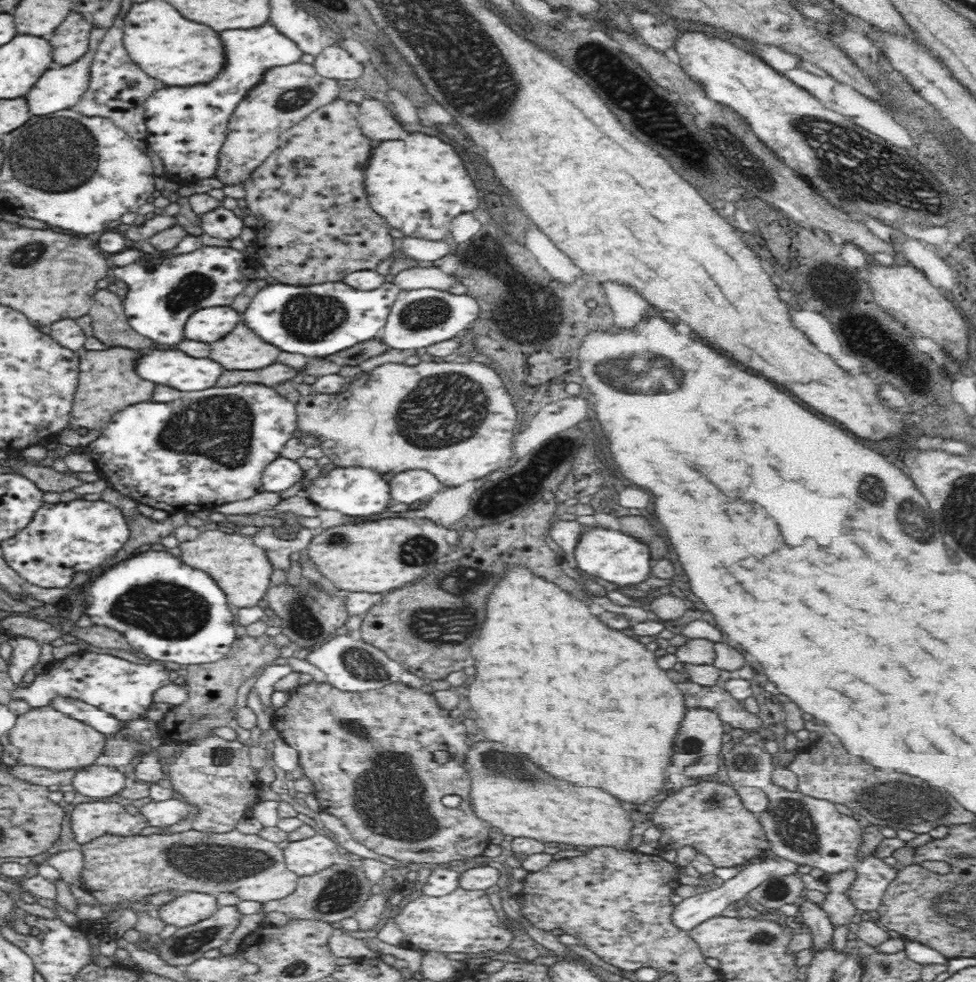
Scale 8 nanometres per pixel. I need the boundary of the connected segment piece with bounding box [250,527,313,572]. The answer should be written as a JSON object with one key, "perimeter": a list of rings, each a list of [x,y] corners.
{"perimeter":[[[264,527],[250,538],[254,540],[254,545],[266,551],[273,568],[281,568],[288,572],[288,568],[290,569],[294,564],[289,558],[290,554],[306,550],[313,538],[313,532],[304,531],[296,540],[282,540],[276,536],[274,528]]]}

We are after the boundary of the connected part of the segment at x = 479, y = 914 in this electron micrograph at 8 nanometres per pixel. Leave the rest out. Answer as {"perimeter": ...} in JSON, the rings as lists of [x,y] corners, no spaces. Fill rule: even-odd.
{"perimeter":[[[458,888],[441,898],[428,896],[414,898],[393,917],[394,923],[404,935],[401,945],[417,951],[434,950],[446,954],[470,955],[487,951],[510,953],[509,946],[514,936],[501,928],[502,923],[487,895],[484,891],[466,891]]]}

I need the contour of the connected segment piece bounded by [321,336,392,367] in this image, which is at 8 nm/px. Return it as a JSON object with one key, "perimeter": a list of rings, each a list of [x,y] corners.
{"perimeter":[[[376,336],[370,340],[355,344],[349,349],[341,350],[336,354],[332,354],[327,357],[322,357],[321,360],[327,360],[333,362],[338,366],[360,366],[362,362],[370,360],[370,358],[376,358],[376,356],[382,356],[386,354],[388,350],[392,350],[392,347]]]}

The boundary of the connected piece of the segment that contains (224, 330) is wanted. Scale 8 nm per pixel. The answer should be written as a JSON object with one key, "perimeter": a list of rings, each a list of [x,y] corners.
{"perimeter":[[[230,306],[198,310],[186,324],[186,338],[198,342],[218,342],[230,334],[236,324],[242,322],[242,314]]]}

